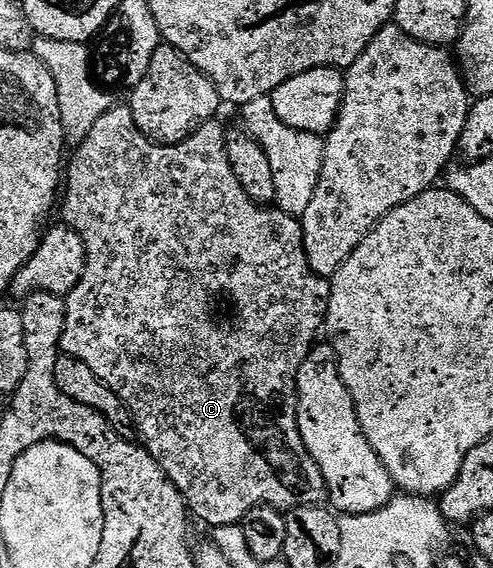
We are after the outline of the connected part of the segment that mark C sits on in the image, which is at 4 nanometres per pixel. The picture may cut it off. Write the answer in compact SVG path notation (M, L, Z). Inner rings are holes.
M112 106L105 117L97 117L97 125L93 125L93 129L89 129L89 133L76 146L79 148L75 156L72 159L70 156L65 167L65 190L61 195L62 222L79 234L87 254L82 281L65 296L67 312L62 354L85 361L85 365L89 365L89 369L93 369L93 373L97 373L97 377L101 377L101 381L109 385L117 397L121 397L131 413L134 430L139 430L138 438L142 446L182 493L188 512L194 518L196 515L201 522L208 523L211 529L242 524L245 513L254 507L276 507L286 513L298 507L320 506L327 499L325 477L321 477L317 461L313 461L309 449L305 449L305 441L301 441L297 373L324 330L331 296L330 282L324 276L313 273L307 260L302 222L274 206L255 203L249 193L241 189L241 181L237 181L237 173L233 173L233 165L229 165L228 128L222 127L219 122L218 118L210 119L180 143L156 145L137 129L130 106ZM222 295L228 295L235 302L235 311L239 314L235 324L222 323L215 312Z

